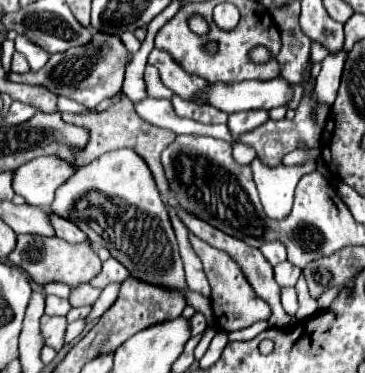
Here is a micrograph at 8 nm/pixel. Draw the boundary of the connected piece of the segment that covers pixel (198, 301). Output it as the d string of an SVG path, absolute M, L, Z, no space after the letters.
M114 150L78 168L76 174L58 188L50 210L58 212L58 216L66 216L90 240L102 238L102 244L128 268L130 276L186 292L187 305L203 313L208 323L216 321L210 300L186 286L184 266L168 208L158 192L150 168L134 150Z

